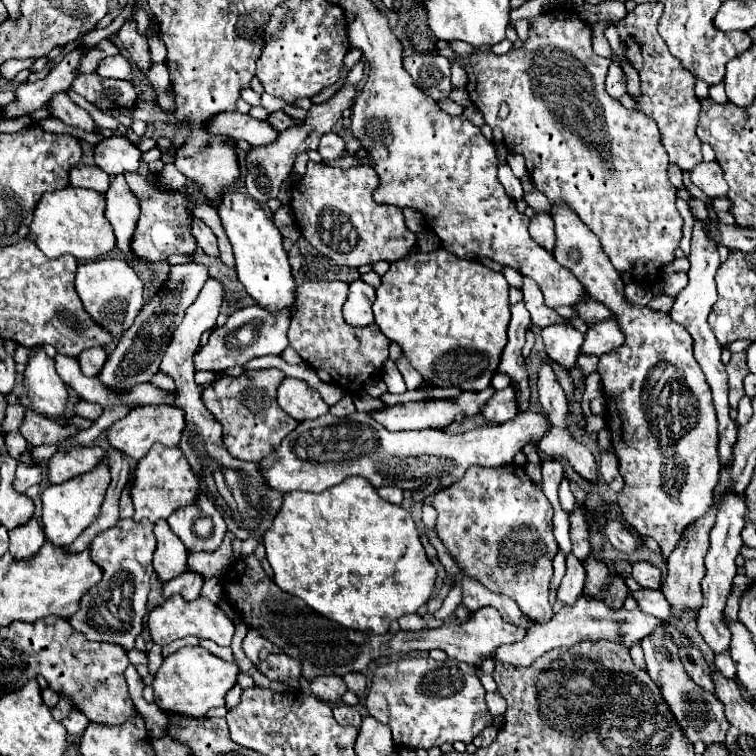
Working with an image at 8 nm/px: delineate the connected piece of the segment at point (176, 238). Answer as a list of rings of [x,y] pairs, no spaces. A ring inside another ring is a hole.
[[[126,172],[126,182],[140,204],[140,218],[130,242],[132,252],[146,260],[156,262],[164,260],[170,254],[194,254],[198,248],[196,238],[192,236],[192,214],[190,208],[194,206],[194,196],[186,192],[186,188],[180,190],[168,190],[162,184],[152,184],[148,178],[144,178],[138,172]]]

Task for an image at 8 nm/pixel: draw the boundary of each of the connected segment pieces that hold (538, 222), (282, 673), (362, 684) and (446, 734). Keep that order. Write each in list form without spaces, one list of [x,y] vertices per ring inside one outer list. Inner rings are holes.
[[[536,212],[530,220],[530,236],[548,252],[554,250],[554,224],[548,212]]]
[[[268,654],[266,660],[260,660],[256,664],[258,672],[262,672],[266,678],[274,680],[274,682],[286,682],[286,678],[294,676],[300,678],[302,676],[302,666],[298,664],[298,660],[286,656],[286,654]]]
[[[350,672],[350,674],[344,676],[344,682],[346,682],[348,690],[354,692],[358,698],[362,698],[366,694],[366,678],[364,678],[364,674]]]
[[[402,658],[378,666],[366,696],[368,712],[390,724],[394,742],[412,750],[454,744],[458,740],[470,744],[484,728],[492,724],[484,700],[484,686],[476,676],[476,666],[458,660],[432,660],[432,658]]]

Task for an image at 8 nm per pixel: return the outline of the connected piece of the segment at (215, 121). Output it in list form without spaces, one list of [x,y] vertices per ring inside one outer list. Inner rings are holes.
[[[222,112],[206,124],[206,132],[212,136],[232,136],[234,140],[246,140],[252,146],[270,144],[278,132],[264,120],[254,120],[240,112]]]

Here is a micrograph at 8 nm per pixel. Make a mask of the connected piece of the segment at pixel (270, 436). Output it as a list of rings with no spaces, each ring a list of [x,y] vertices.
[[[266,368],[266,370],[242,372],[236,378],[224,376],[222,380],[202,390],[202,398],[206,398],[204,400],[206,408],[222,424],[222,438],[230,456],[238,460],[258,462],[262,460],[262,456],[268,456],[280,444],[282,436],[286,436],[290,428],[298,426],[298,422],[292,420],[284,410],[280,410],[276,402],[276,390],[284,378],[286,374],[282,370]]]

